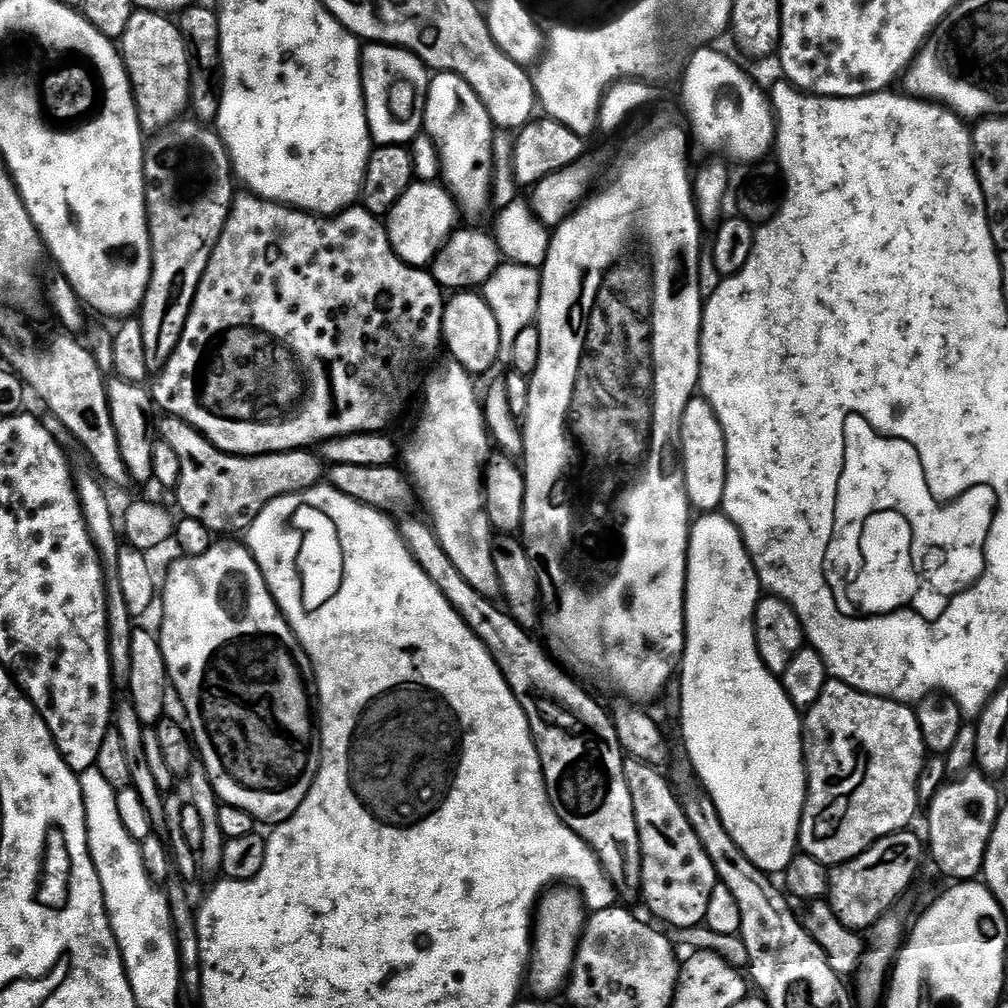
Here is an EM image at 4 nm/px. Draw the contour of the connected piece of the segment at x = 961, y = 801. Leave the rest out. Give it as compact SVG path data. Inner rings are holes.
M969 770L949 779L927 805L928 836L926 848L930 860L952 882L972 882L984 871L984 859L990 834L1002 807L1000 792L980 770Z

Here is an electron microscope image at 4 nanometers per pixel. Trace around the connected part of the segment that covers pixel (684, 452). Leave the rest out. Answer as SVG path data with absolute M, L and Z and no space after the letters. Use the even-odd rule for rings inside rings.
M699 394L682 410L678 455L684 469L689 505L700 514L715 513L723 505L726 490L726 438L718 414L714 414L710 402Z

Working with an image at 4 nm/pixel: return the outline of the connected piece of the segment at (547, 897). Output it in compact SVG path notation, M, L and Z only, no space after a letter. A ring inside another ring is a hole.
M556 886L540 897L534 913L534 943L530 961L530 984L544 992L556 992L565 987L576 965L576 951L584 935L586 905L581 893L568 886Z

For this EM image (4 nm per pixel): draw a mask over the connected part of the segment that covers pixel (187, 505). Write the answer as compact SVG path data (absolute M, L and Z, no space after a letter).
M165 415L163 419L158 424L159 439L168 444L170 450L178 454L178 462L182 462L180 481L174 489L181 513L202 522L202 526L209 528L213 534L243 533L270 502L286 494L314 488L325 479L325 465L315 451L235 456L233 452L224 452L211 444L197 428L191 428L182 418Z

